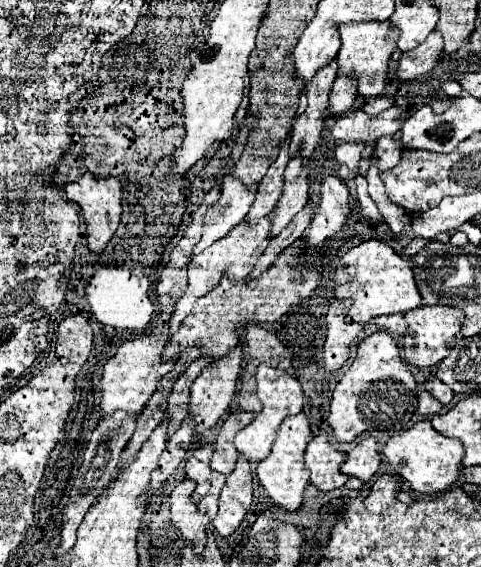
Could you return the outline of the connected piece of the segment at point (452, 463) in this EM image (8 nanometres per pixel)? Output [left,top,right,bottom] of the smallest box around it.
[383,421,465,495]

